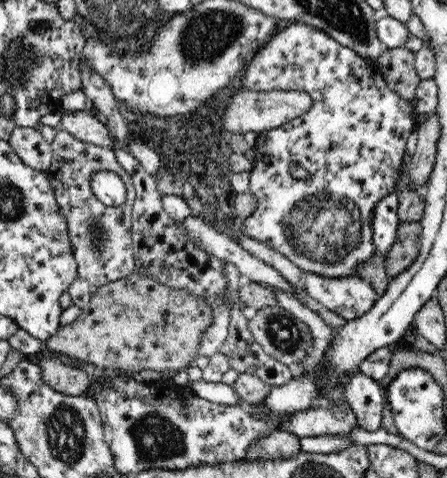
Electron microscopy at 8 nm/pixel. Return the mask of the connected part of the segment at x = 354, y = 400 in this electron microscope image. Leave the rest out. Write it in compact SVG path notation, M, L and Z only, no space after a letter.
M356 372L346 384L346 402L355 416L355 423L360 430L376 432L382 428L385 396L383 387L373 378Z

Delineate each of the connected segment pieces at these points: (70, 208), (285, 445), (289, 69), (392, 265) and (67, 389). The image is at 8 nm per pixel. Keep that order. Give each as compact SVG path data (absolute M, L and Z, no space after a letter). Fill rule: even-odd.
M60 130L51 142L54 158L50 170L44 173L50 179L56 200L68 221L68 234L78 271L68 293L73 305L83 309L102 286L116 282L135 273L136 264L132 250L132 210L136 200L136 185L130 173L120 164L113 148L84 144L68 132ZM97 170L118 173L126 185L127 198L120 206L102 204L91 189L92 174Z
M275 430L268 438L258 440L258 444L254 444L248 450L248 456L245 461L270 457L271 459L285 457L301 450L299 448L299 437L288 432Z
M296 22L278 26L274 35L248 62L238 84L256 92L306 91L314 101L308 114L259 134L254 145L254 168L249 177L250 192L258 199L258 206L242 221L241 232L282 253L306 272L330 278L358 275L356 266L376 253L370 228L372 209L380 198L393 192L406 142L417 128L418 114L413 104L388 87L375 60L363 58L324 30ZM292 164L304 168L309 177L294 177L290 171Z
M399 221L396 240L384 257L384 269L390 280L403 274L418 258L422 231L420 222Z
M43 357L38 360L37 365L42 382L56 392L72 396L82 395L90 382L94 382L94 376L80 368L64 364L57 357Z

